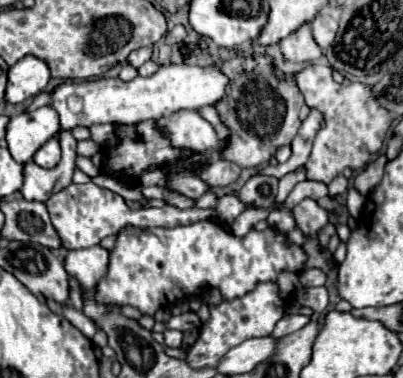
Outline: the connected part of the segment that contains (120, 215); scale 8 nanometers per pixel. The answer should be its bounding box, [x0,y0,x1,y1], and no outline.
[46,182,218,250]

